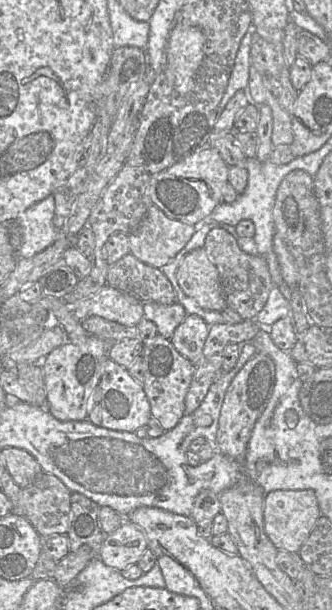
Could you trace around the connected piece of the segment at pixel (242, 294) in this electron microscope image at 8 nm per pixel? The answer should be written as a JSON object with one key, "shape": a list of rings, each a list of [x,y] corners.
{"shape":[[[213,228],[206,236],[203,249],[218,270],[227,306],[244,320],[256,320],[258,313],[264,308],[271,290],[278,286],[273,283],[266,258],[243,252],[238,246],[237,238],[239,237],[234,237],[226,230]]]}

